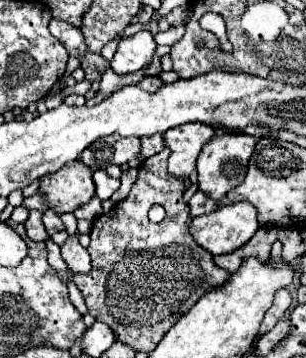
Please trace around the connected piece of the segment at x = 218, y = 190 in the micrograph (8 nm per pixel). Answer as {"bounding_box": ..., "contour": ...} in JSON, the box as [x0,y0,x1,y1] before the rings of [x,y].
{"bounding_box":[198,135,256,201],"contour":[[[224,135],[224,137],[212,137],[202,153],[198,155],[198,187],[204,195],[208,195],[214,201],[220,201],[230,189],[238,187],[244,181],[246,165],[250,161],[250,155],[254,151],[256,137],[252,135]]]}

